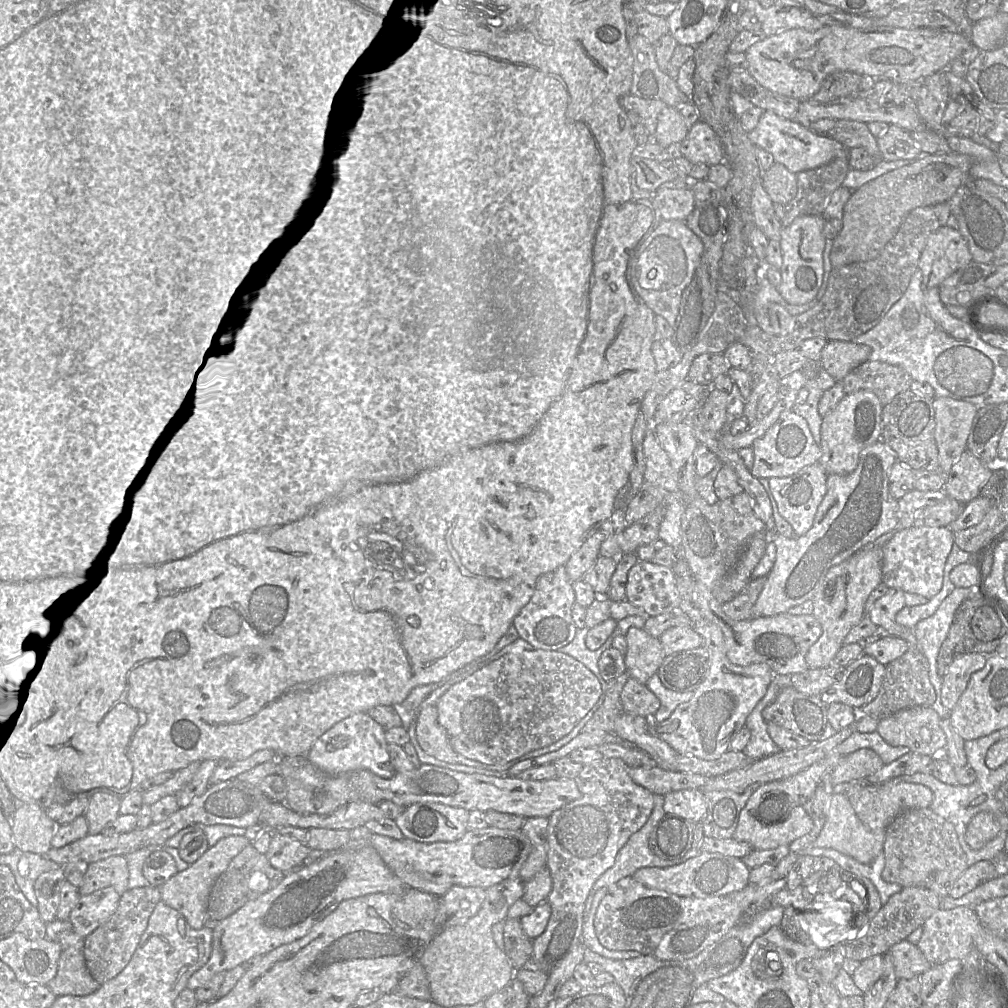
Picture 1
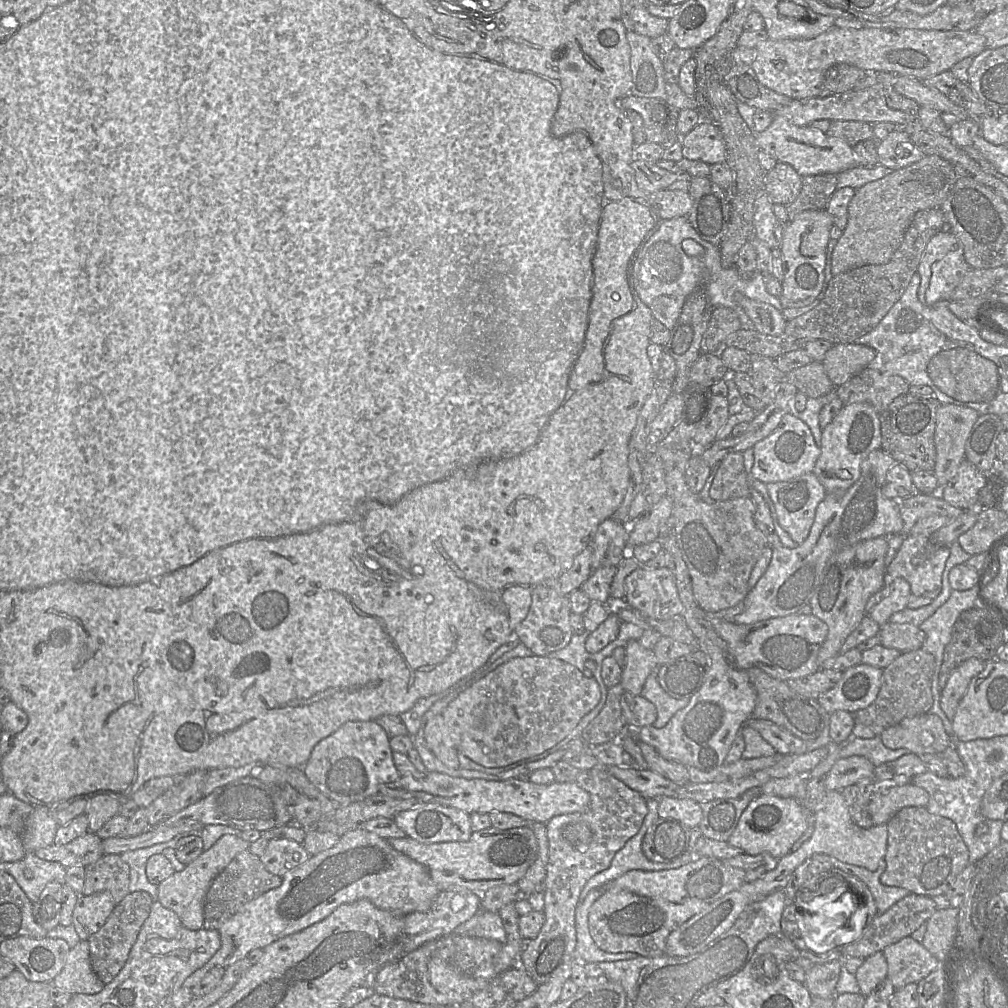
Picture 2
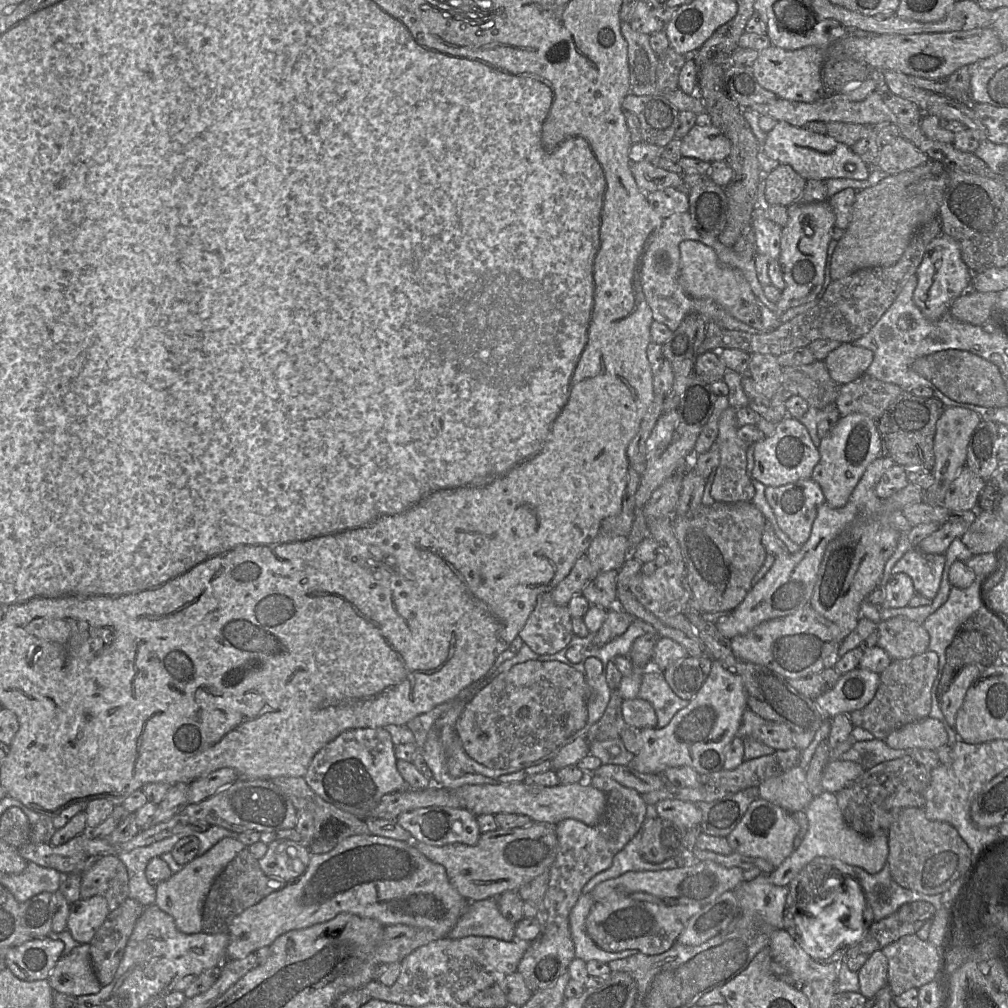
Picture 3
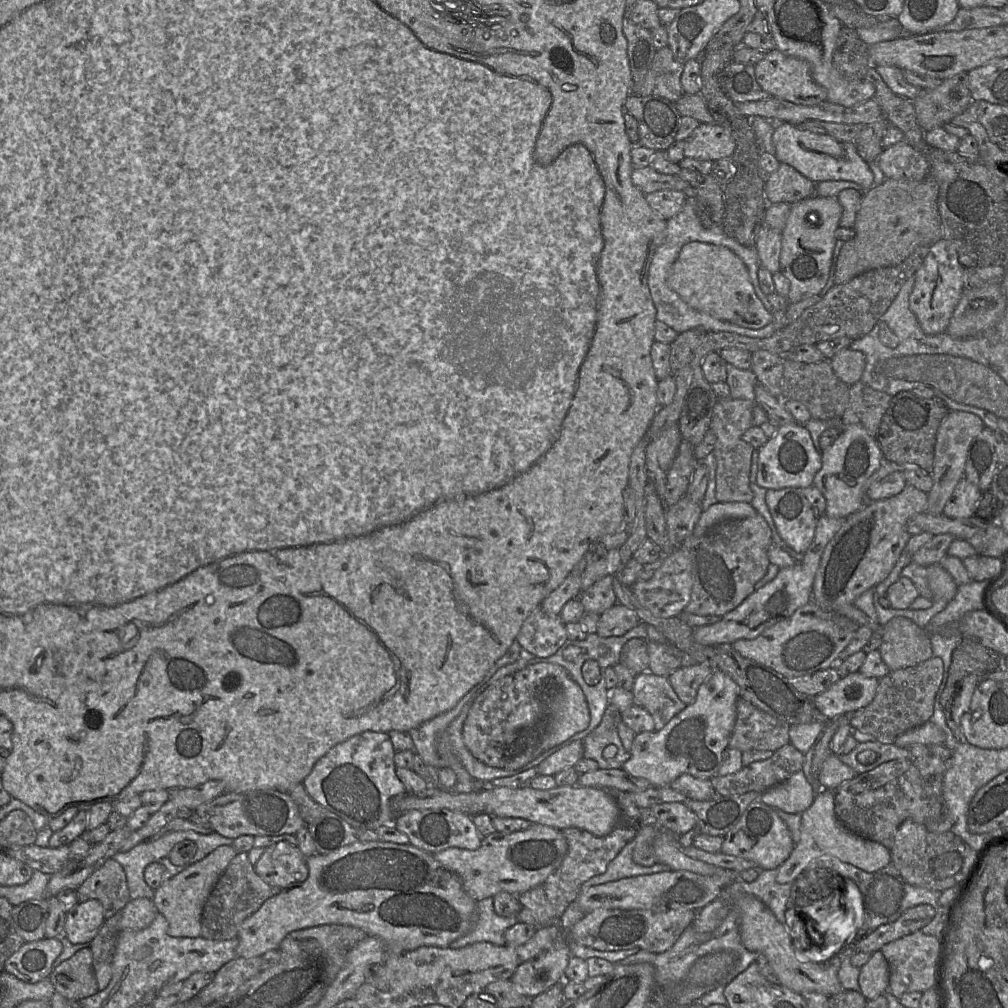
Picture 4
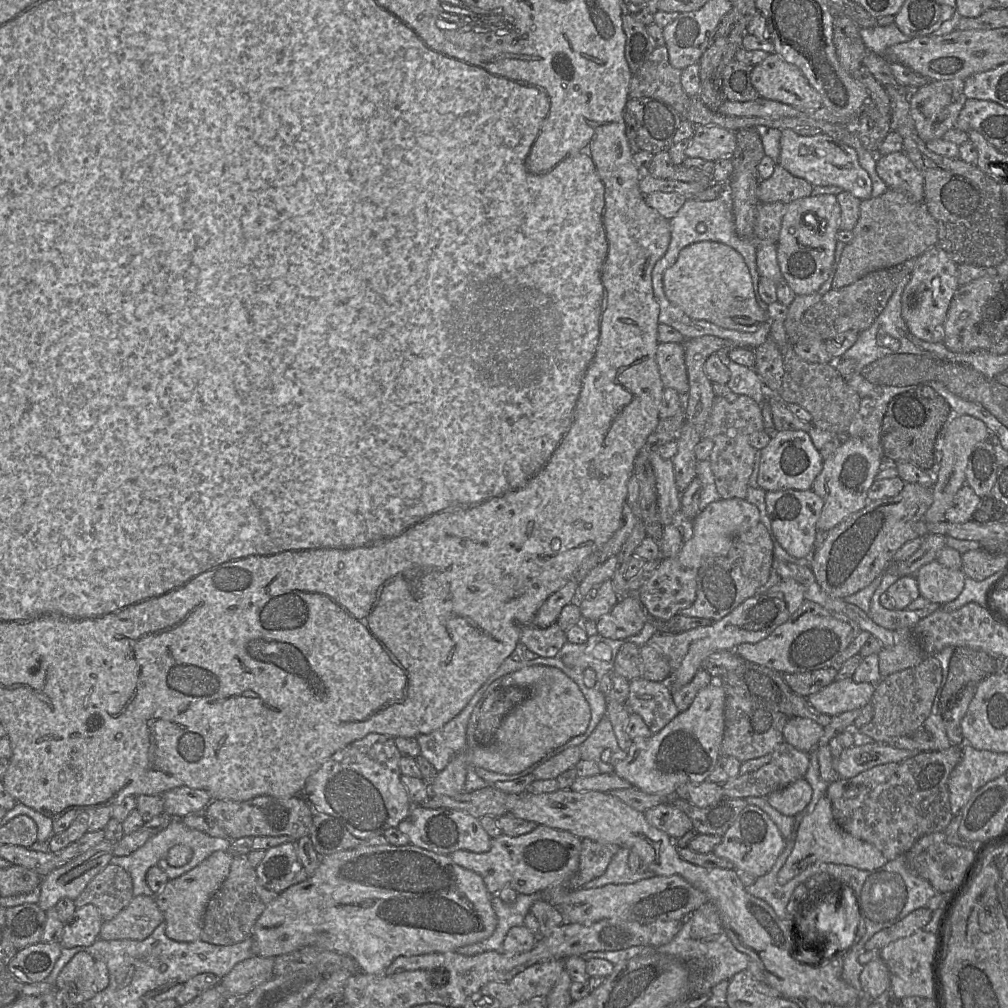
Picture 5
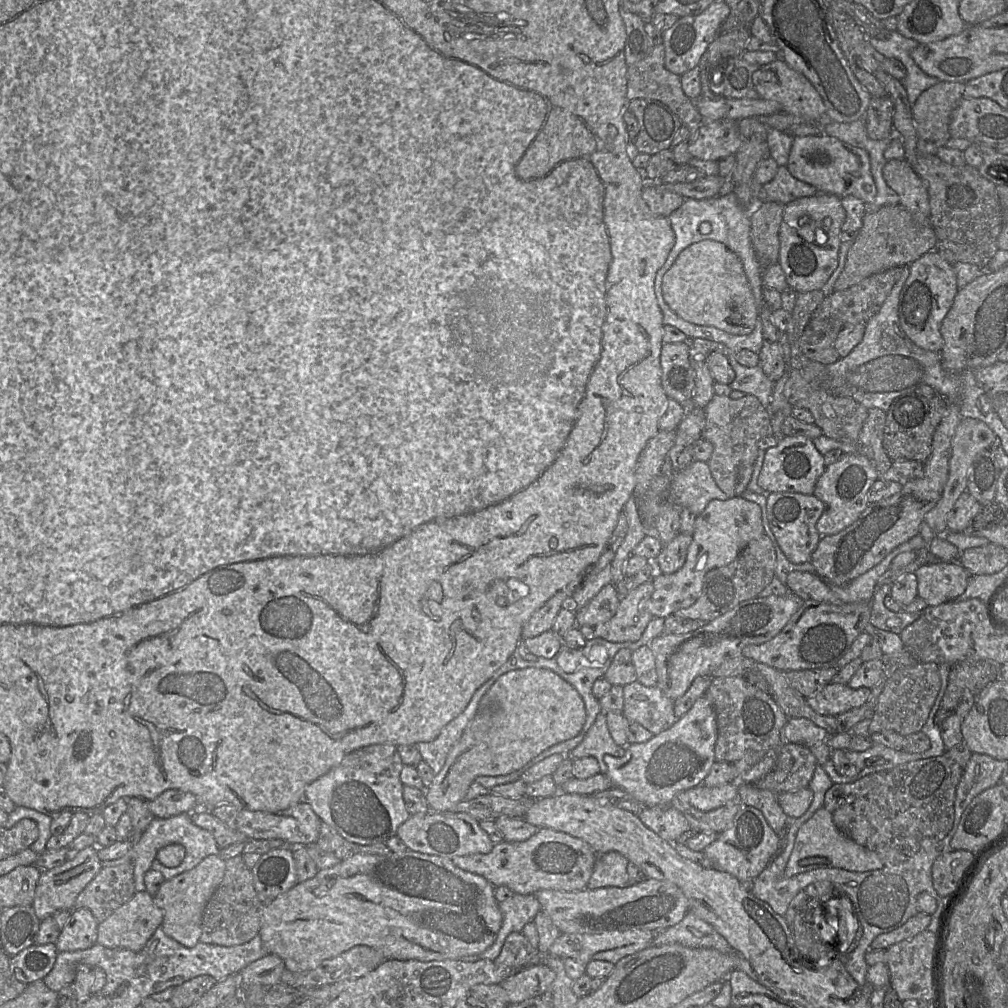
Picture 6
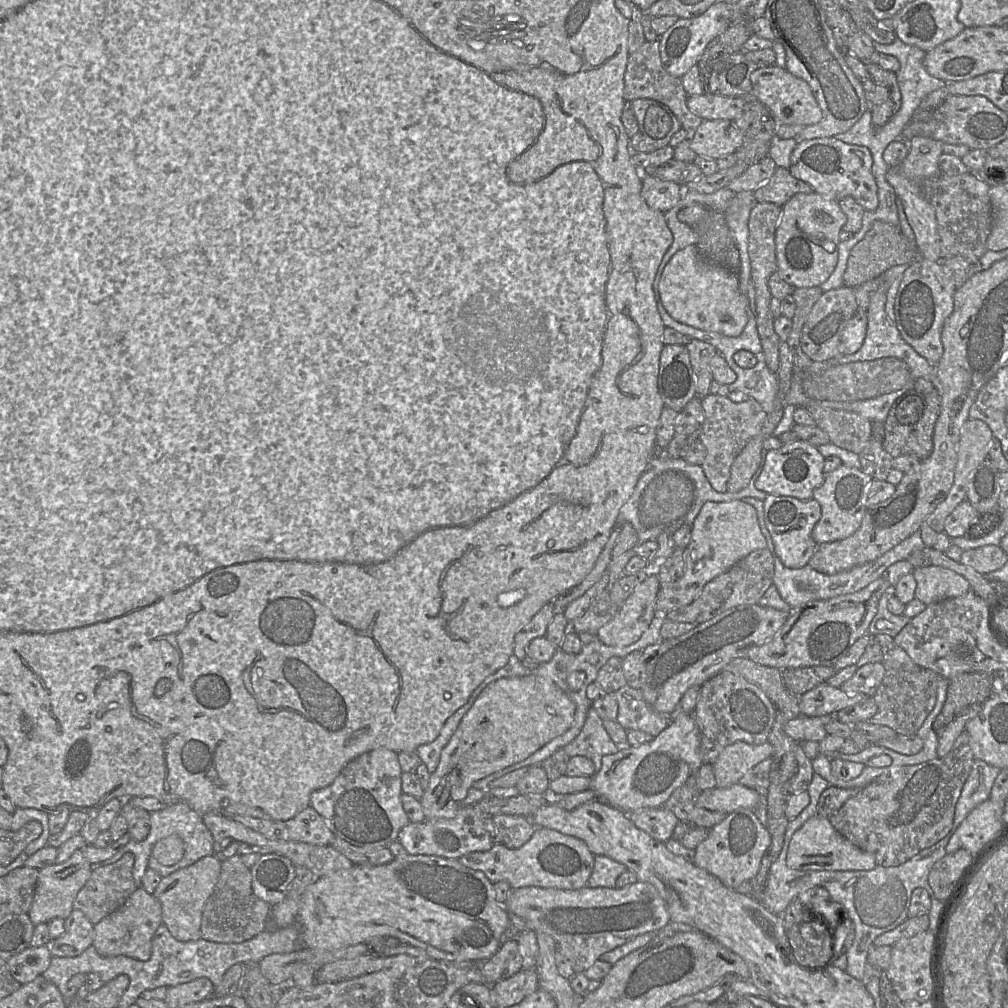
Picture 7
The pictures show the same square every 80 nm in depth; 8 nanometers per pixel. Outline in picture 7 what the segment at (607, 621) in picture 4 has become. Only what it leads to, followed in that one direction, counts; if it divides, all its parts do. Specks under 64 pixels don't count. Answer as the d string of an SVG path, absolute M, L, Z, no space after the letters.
M651 573L637 585L626 601L618 606L613 619L597 632L597 638L609 646L628 646L640 639L655 616L660 581Z

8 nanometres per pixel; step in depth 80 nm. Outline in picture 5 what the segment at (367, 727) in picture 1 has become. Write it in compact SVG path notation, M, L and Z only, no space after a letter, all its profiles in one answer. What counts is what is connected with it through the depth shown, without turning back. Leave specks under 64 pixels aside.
M370 733L330 756L307 779L301 795L312 806L312 810L334 816L357 838L368 839L383 835L387 829L397 827L410 814L413 807L407 790L400 779L402 775L399 769L401 756L394 743L394 738L388 735Z

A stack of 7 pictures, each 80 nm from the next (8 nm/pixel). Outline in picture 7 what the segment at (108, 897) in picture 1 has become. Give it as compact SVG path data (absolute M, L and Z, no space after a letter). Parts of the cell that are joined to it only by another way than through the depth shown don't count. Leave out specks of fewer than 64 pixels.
M73 909L64 921L64 932L44 946L49 947L52 957L76 957L92 946L93 939L94 925L82 911Z

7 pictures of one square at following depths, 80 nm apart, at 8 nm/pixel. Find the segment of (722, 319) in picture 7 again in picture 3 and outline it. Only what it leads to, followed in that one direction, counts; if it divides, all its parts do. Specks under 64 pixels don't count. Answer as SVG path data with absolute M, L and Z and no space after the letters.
M684 240L680 243L679 249L678 280L686 294L697 299L709 299L737 320L762 332L770 332L781 324L777 314L753 293L742 272L738 268L721 262L713 248L698 241Z

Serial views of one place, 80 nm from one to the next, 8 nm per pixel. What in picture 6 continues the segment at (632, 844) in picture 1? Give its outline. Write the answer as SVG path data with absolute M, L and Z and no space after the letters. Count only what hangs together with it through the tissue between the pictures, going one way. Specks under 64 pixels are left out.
M618 852L598 854L594 871L586 888L597 889L601 887L629 887L636 883L627 873L628 859Z

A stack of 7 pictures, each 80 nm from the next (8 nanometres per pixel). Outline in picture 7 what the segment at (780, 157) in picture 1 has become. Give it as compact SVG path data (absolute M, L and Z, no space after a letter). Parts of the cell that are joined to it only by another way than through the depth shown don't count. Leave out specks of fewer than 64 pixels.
M821 137L797 142L790 158L790 173L808 183L818 194L840 201L852 197L866 211L879 205L878 188L872 174L873 158L865 146L847 144L836 137Z

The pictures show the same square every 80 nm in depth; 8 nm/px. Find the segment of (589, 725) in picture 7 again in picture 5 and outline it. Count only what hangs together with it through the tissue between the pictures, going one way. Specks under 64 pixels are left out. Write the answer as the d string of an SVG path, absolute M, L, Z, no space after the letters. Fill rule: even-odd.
M607 716L601 719L594 731L579 746L579 749L581 759L595 761L601 773L613 772L615 762L626 759L628 755L628 752L619 747L613 726ZM605 749L612 751L611 763L601 760L601 754Z

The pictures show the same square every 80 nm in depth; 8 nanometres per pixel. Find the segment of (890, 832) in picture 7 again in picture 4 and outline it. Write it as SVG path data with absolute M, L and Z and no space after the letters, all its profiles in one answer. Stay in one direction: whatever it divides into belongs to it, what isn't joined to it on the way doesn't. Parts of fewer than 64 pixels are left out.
M929 755L891 760L841 783L834 791L839 822L852 833L891 850L899 826L907 819L927 825L944 818L943 778L946 761Z

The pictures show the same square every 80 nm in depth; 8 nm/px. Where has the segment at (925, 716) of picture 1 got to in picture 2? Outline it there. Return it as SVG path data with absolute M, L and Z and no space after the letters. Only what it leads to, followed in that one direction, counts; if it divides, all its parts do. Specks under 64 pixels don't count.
M931 712L904 718L898 724L884 730L880 737L889 749L903 748L917 755L942 754L951 746L951 737L947 735L940 717Z

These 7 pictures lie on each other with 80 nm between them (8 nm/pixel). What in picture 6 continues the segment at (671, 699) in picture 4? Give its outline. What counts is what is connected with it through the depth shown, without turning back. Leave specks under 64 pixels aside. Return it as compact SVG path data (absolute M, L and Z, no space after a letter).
M637 680L623 686L623 715L636 722L654 736L670 728L677 720L674 701L666 697L657 686L644 686Z

